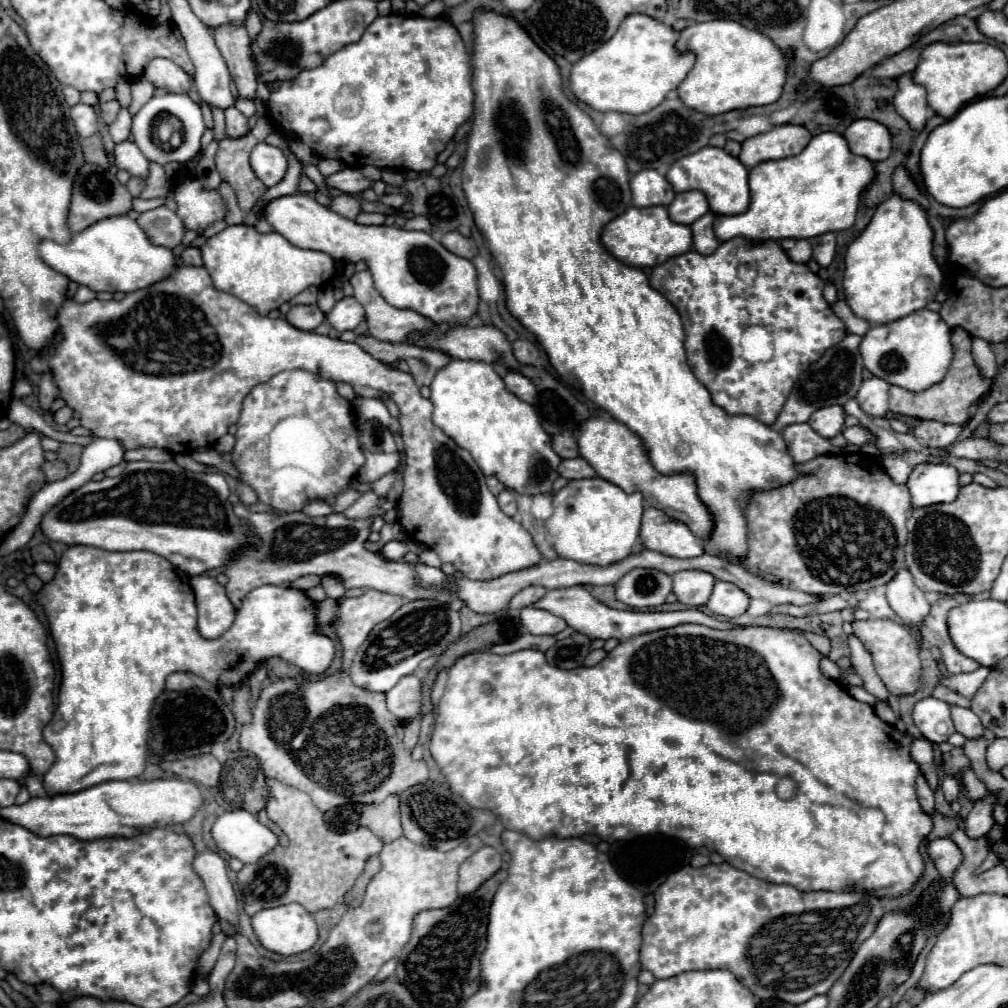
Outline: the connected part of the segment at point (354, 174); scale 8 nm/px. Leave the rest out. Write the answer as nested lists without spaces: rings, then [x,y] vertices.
[[[344,168],[344,170],[328,176],[326,184],[334,186],[334,188],[340,188],[346,194],[360,194],[360,192],[372,188],[374,180],[362,176],[358,168]]]

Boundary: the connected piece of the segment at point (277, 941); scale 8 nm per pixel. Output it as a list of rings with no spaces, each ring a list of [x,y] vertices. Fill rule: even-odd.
[[[300,904],[260,910],[252,916],[252,928],[266,950],[282,956],[304,952],[318,940],[314,916]]]

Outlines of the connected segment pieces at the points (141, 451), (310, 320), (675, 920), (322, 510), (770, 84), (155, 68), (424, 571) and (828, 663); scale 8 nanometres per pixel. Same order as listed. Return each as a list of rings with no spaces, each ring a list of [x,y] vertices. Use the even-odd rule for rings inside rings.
[[[138,448],[138,450],[128,450],[124,454],[126,462],[132,460],[150,460],[150,462],[168,462],[172,454],[168,450],[156,450],[156,448]]]
[[[292,306],[286,314],[286,320],[298,330],[314,330],[324,320],[324,314],[318,306]]]
[[[728,862],[722,864],[708,864],[702,868],[694,868],[694,866],[684,866],[680,870],[676,870],[674,874],[670,874],[666,878],[664,884],[660,884],[660,888],[654,892],[656,898],[656,908],[654,914],[646,920],[644,928],[642,928],[642,950],[640,950],[640,962],[642,968],[650,970],[654,974],[654,978],[672,978],[676,974],[688,972],[688,970],[716,970],[716,968],[724,968],[724,970],[732,970],[732,974],[736,974],[736,978],[740,978],[740,982],[744,982],[744,986],[748,986],[748,990],[752,990],[752,994],[756,994],[758,998],[784,998],[784,1002],[796,1002],[802,1004],[818,994],[828,994],[828,990],[832,988],[832,984],[842,976],[842,972],[848,968],[852,956],[856,954],[856,950],[860,948],[860,944],[870,938],[880,922],[880,918],[884,916],[884,908],[880,898],[866,894],[866,892],[802,892],[796,890],[794,886],[784,886],[784,884],[770,884],[758,878],[752,878],[750,874],[730,866]]]
[[[310,502],[310,504],[304,508],[304,512],[306,512],[308,516],[328,516],[328,514],[332,514],[332,508],[330,508],[326,502]]]
[[[716,20],[690,24],[684,28],[676,42],[678,52],[692,52],[696,62],[686,78],[676,88],[684,106],[698,110],[708,116],[724,114],[738,108],[766,106],[780,98],[782,86],[786,80],[786,62],[780,50],[756,34],[732,20]]]
[[[154,58],[148,64],[144,78],[152,82],[154,88],[166,90],[172,94],[188,94],[190,90],[190,76],[184,70],[180,70],[180,66],[176,66],[174,62],[168,62],[166,58]]]
[[[416,564],[414,570],[416,570],[416,574],[420,576],[420,584],[422,584],[422,586],[442,584],[442,582],[448,580],[446,574],[444,574],[442,570],[438,570],[438,568],[430,568],[430,566],[424,566],[424,564]]]
[[[822,658],[820,670],[822,670],[822,674],[824,674],[826,678],[830,678],[830,680],[838,680],[838,678],[840,678],[840,668],[838,668],[838,664],[832,662],[832,660],[828,660],[828,658]]]

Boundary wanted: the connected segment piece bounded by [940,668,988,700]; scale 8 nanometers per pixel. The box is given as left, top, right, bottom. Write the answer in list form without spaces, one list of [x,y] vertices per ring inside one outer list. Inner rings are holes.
[[[978,668],[978,670],[968,672],[968,674],[956,674],[956,676],[942,678],[940,684],[960,692],[962,696],[966,696],[970,700],[972,694],[976,694],[976,690],[980,688],[980,682],[984,682],[986,676],[988,676],[988,668]]]

